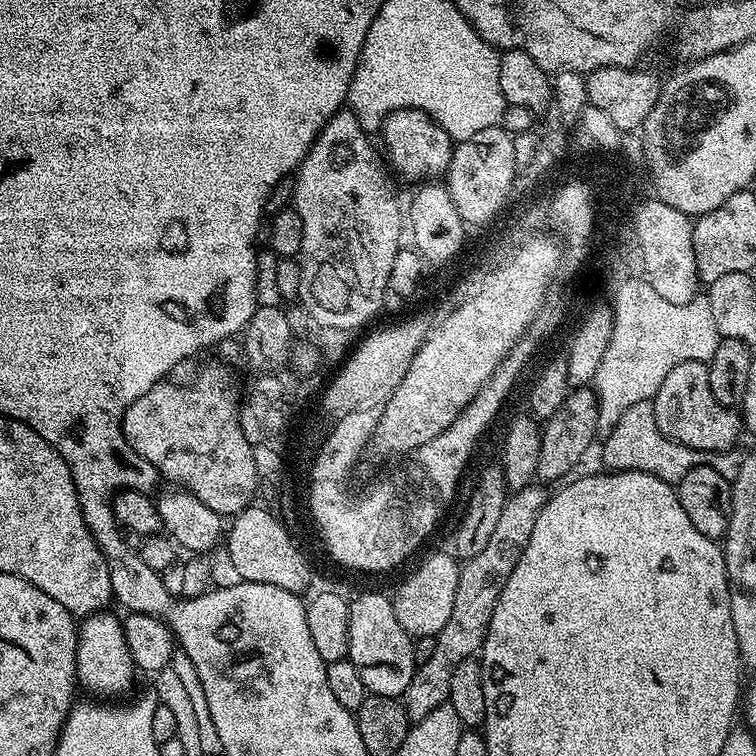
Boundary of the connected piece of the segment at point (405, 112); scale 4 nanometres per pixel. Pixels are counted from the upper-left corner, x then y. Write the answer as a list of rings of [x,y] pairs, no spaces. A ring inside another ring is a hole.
[[[403,108],[394,110],[384,117],[382,137],[386,160],[393,169],[397,168],[408,180],[432,182],[443,177],[450,166],[454,141],[438,122],[434,122],[422,110]],[[393,164],[393,165],[392,165]]]

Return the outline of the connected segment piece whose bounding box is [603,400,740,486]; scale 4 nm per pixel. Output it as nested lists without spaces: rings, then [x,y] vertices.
[[[647,400],[634,402],[634,406],[620,413],[618,426],[614,426],[614,430],[607,433],[605,440],[608,441],[604,444],[603,467],[613,472],[649,472],[654,474],[654,478],[662,478],[666,483],[676,486],[682,478],[686,478],[686,474],[690,474],[690,470],[694,470],[694,466],[705,464],[718,470],[722,478],[730,482],[738,478],[740,466],[735,451],[699,452],[671,440],[660,429],[652,405]]]

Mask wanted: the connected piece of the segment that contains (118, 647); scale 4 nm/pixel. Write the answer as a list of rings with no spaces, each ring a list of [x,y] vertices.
[[[111,611],[95,612],[79,621],[76,637],[76,679],[79,687],[93,692],[93,697],[120,696],[132,684],[134,665],[130,658],[130,646],[126,646],[126,634],[121,617],[111,616]]]

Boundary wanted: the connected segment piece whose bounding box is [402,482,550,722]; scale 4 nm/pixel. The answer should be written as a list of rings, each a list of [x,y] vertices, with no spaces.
[[[533,482],[522,490],[512,492],[506,506],[502,506],[502,514],[498,517],[498,523],[494,526],[485,548],[460,564],[458,591],[454,593],[454,607],[450,609],[450,618],[435,636],[434,654],[430,654],[426,662],[416,665],[414,678],[402,697],[409,721],[426,718],[430,710],[436,710],[438,706],[448,703],[450,674],[454,674],[458,662],[473,659],[483,648],[494,606],[502,594],[502,586],[506,586],[506,578],[510,578],[518,558],[526,550],[530,534],[534,534],[534,522],[538,522],[538,514],[548,501],[550,492],[544,488],[547,487],[543,483]]]

